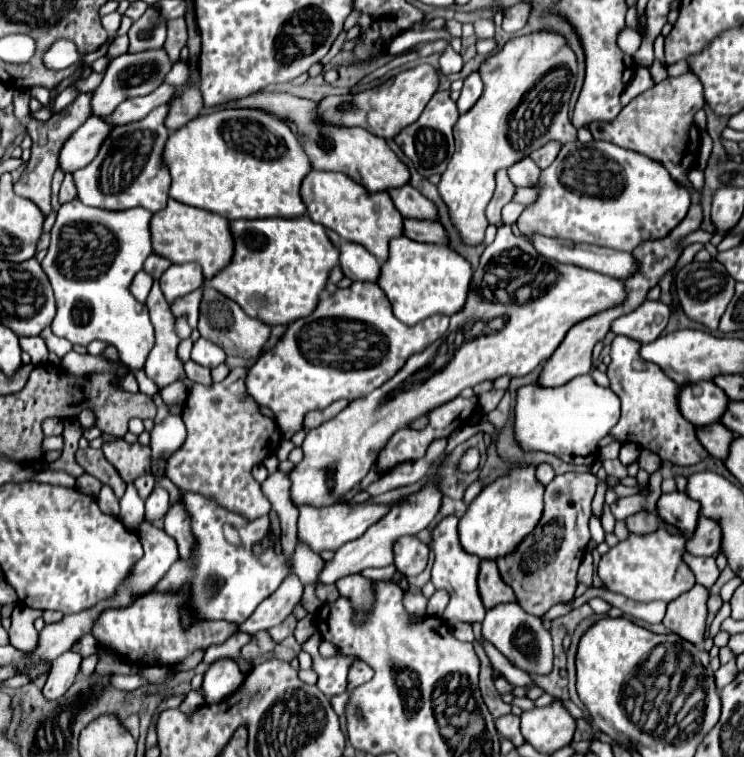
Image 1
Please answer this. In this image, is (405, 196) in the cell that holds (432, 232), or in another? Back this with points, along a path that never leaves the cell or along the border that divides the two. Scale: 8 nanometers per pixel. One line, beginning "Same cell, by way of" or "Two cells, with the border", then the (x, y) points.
Two cells, with the border (404, 219), (414, 218), (417, 220), (438, 221)

